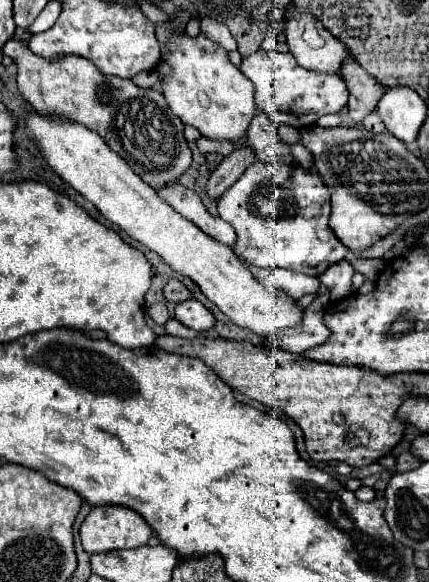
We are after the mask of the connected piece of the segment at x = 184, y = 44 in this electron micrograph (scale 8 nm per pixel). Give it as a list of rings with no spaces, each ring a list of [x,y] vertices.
[[[188,34],[172,36],[162,60],[172,66],[172,74],[164,78],[162,92],[170,104],[170,110],[184,124],[198,128],[200,134],[210,140],[236,142],[246,134],[252,118],[258,114],[254,86],[228,60],[228,54],[222,46],[210,42],[208,38],[204,40],[202,34],[194,40]]]

